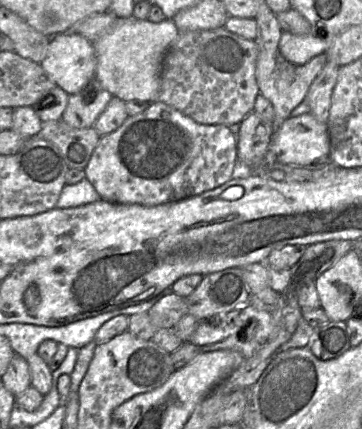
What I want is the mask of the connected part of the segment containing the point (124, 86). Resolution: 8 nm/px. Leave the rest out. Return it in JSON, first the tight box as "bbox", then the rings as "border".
{"bbox":[93,18,178,102],"border":[[[116,18],[113,27],[103,34],[93,47],[96,53],[95,78],[113,97],[124,102],[158,101],[164,56],[178,38],[177,26],[171,19],[160,23],[130,18]]]}

